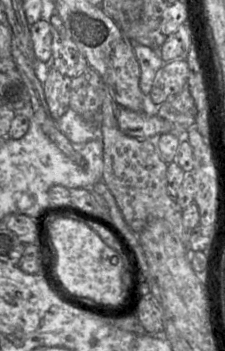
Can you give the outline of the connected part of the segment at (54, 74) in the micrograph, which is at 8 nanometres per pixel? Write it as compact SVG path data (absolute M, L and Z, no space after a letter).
M55 68L48 70L43 85L46 102L54 120L58 120L70 109L70 82L70 77Z

